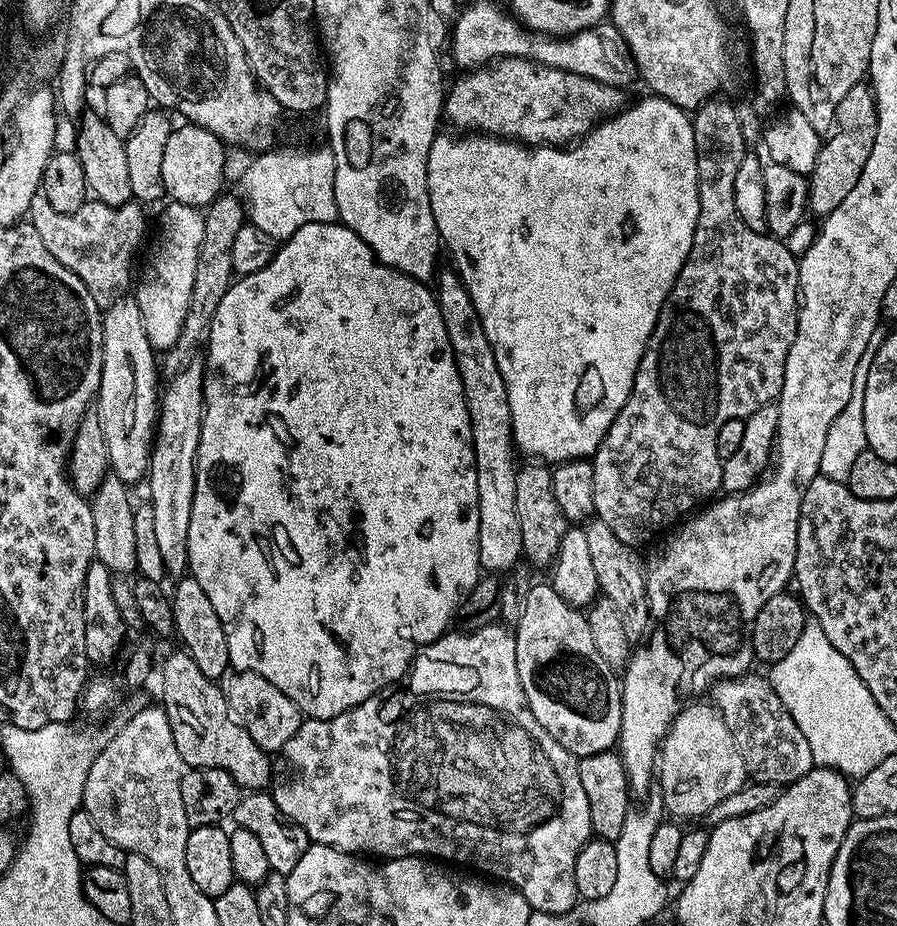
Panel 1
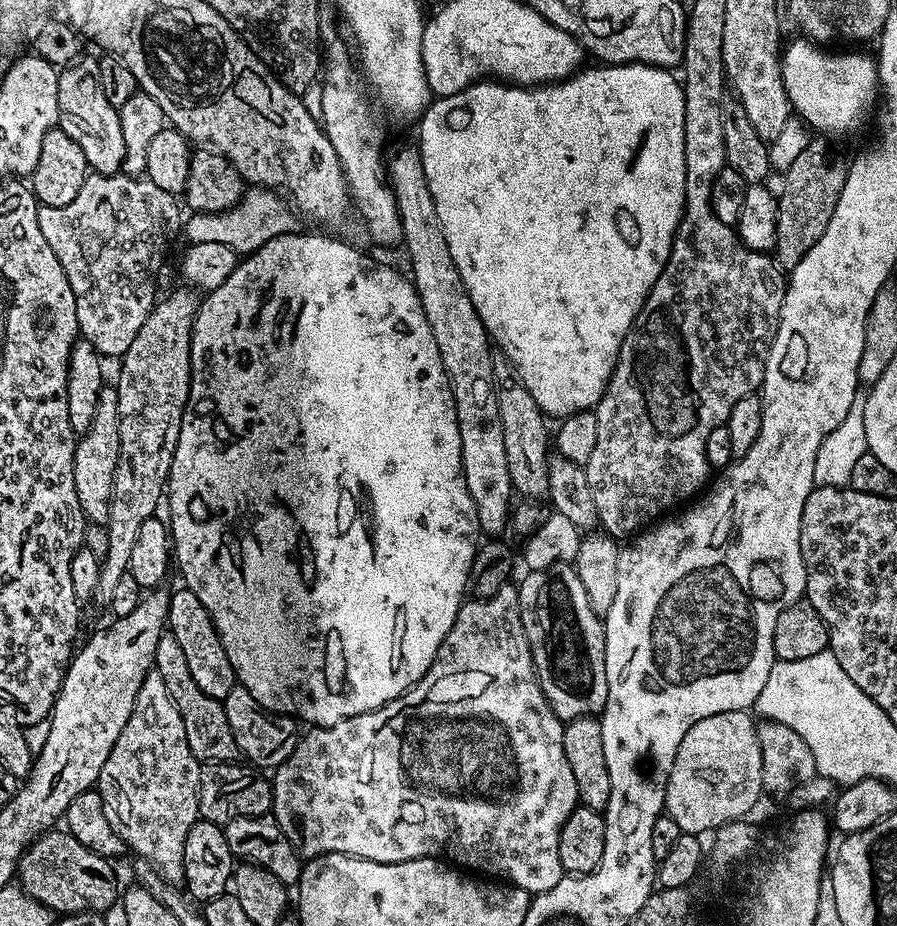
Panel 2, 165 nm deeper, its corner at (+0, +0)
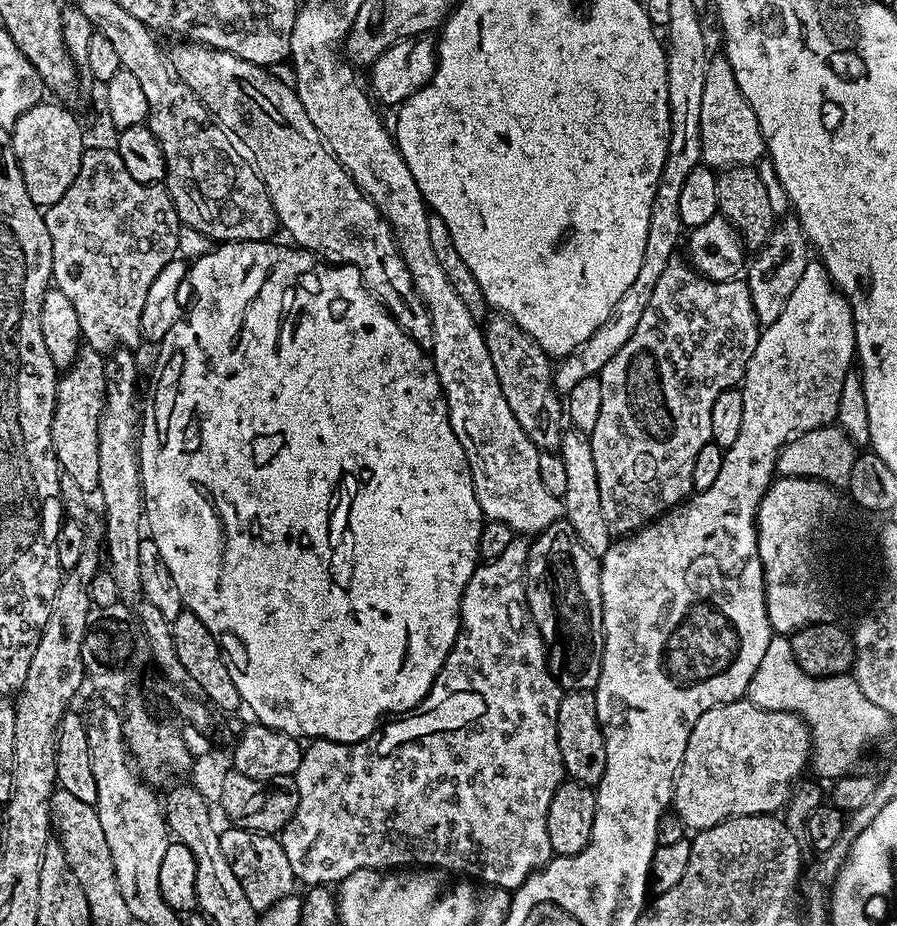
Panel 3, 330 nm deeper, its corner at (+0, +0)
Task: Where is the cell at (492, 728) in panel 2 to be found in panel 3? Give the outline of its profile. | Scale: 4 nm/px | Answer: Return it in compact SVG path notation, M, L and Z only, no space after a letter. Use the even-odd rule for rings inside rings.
M515 538L498 558L477 563L462 594L460 633L456 635L454 646L442 670L436 675L427 698L411 714L389 719L383 727L356 744L313 740L304 748L304 757L294 777L294 787L298 790L298 810L278 836L280 845L286 850L286 858L290 858L290 870L294 870L301 885L336 886L341 880L363 868L396 870L401 866L431 866L475 878L488 886L515 890L521 888L533 872L540 871L552 859L554 853L550 846L550 834L546 834L546 814L550 810L550 798L554 798L554 790L558 790L558 786L566 779L556 729L562 689L548 668L544 639L540 637L528 609L526 577L529 547L527 539Z

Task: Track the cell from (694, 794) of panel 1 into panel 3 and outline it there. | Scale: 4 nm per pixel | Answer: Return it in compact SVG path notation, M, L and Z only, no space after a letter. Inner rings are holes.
M747 698L714 706L706 710L706 714L698 718L698 722L692 724L690 738L686 742L684 757L672 789L674 811L682 818L685 829L688 830L718 826L718 822L729 820L732 816L779 813L788 803L793 782L799 781L803 777L800 775L804 768L806 772L809 767L811 750L812 734L808 725L795 712L759 708Z

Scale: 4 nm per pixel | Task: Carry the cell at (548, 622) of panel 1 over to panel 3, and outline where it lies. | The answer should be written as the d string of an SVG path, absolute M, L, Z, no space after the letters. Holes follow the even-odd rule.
M567 519L557 520L531 541L526 583L528 609L544 639L552 676L564 692L593 691L604 657L600 562L572 533Z

